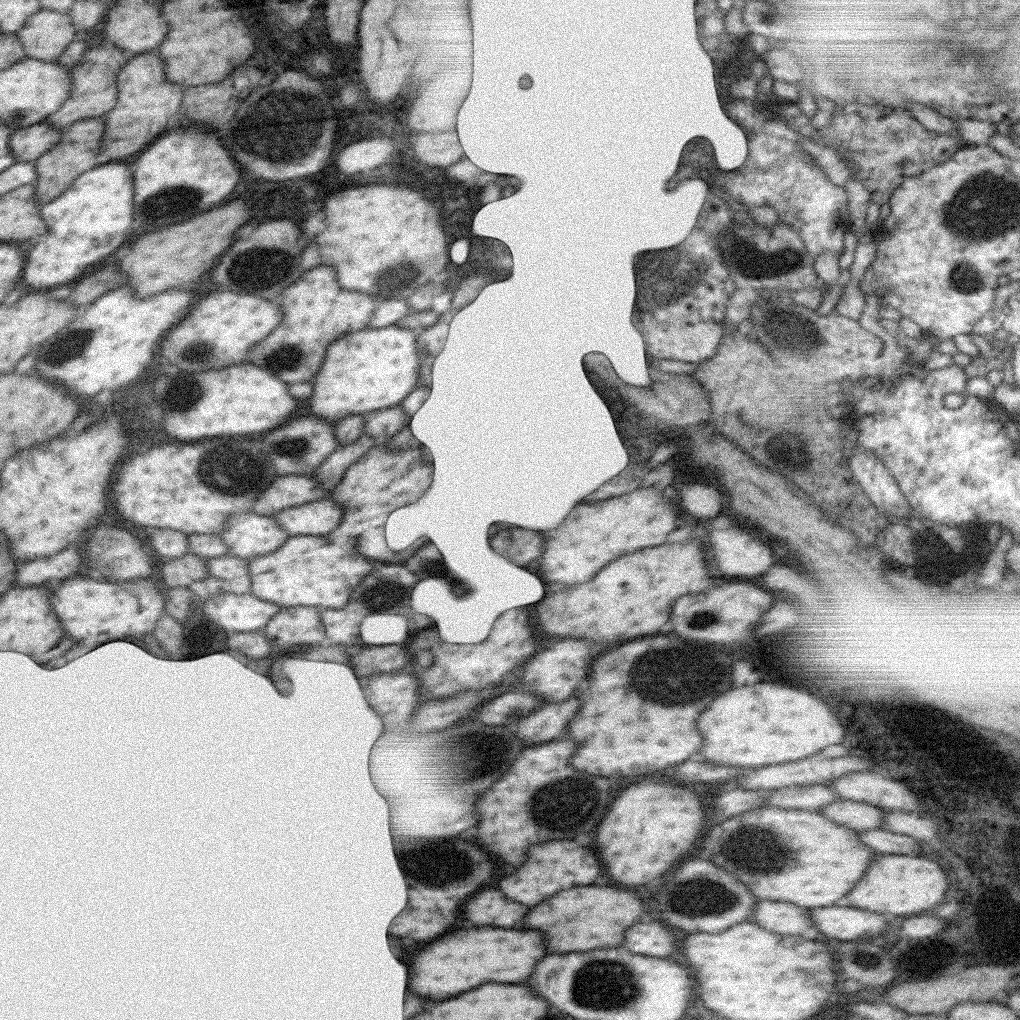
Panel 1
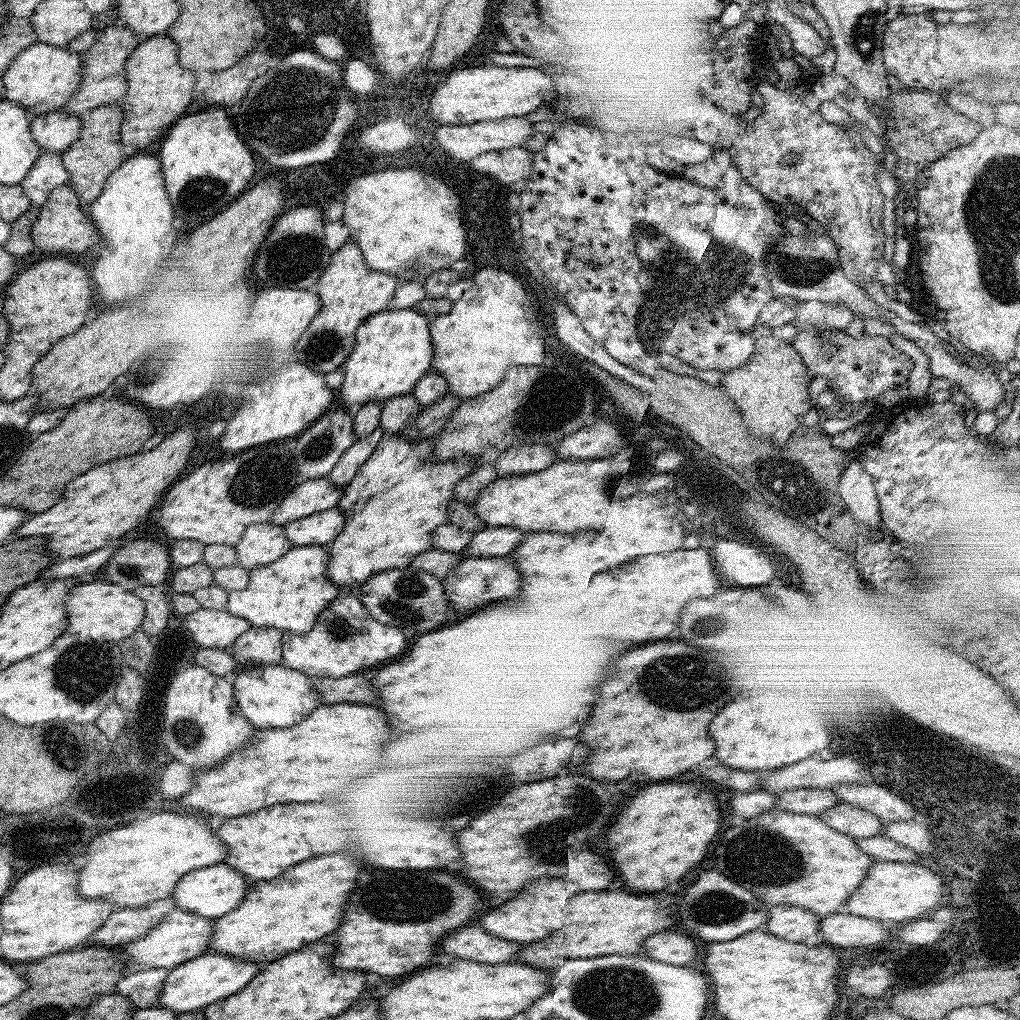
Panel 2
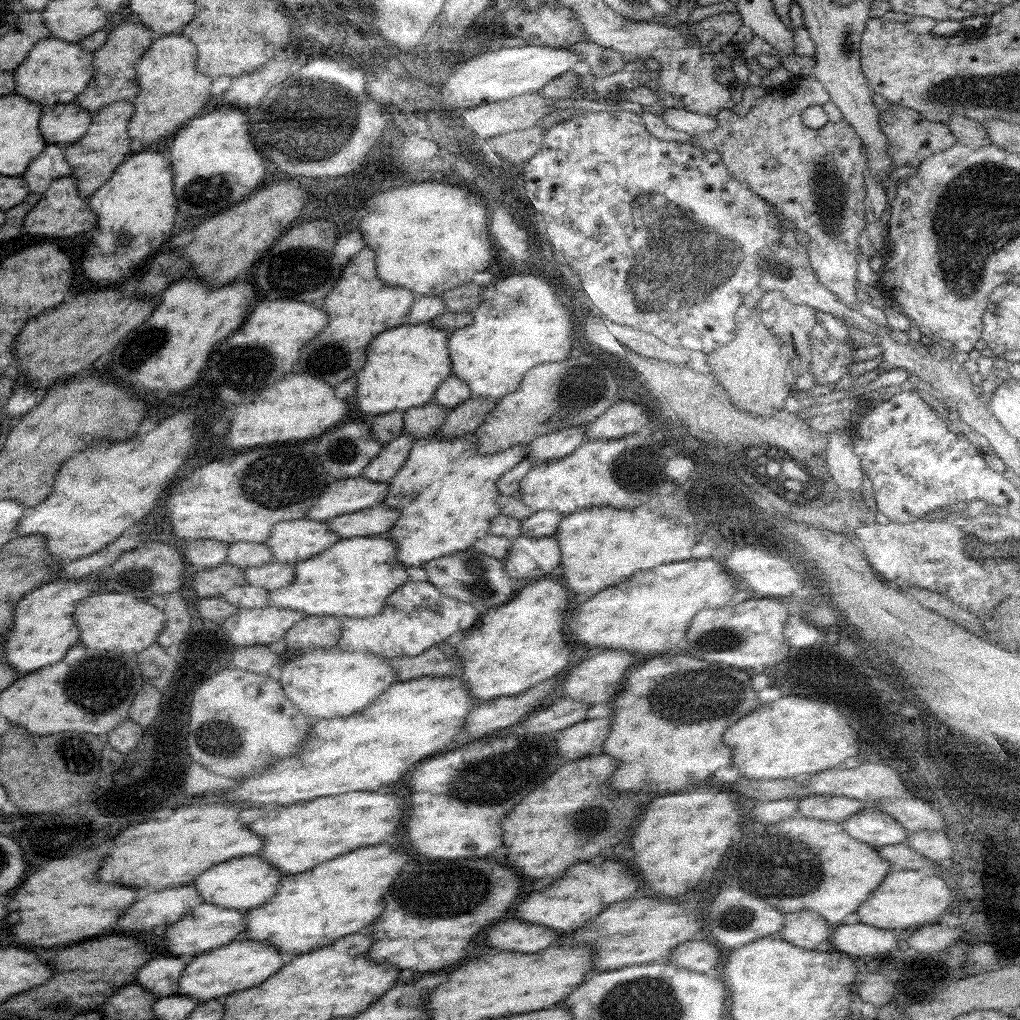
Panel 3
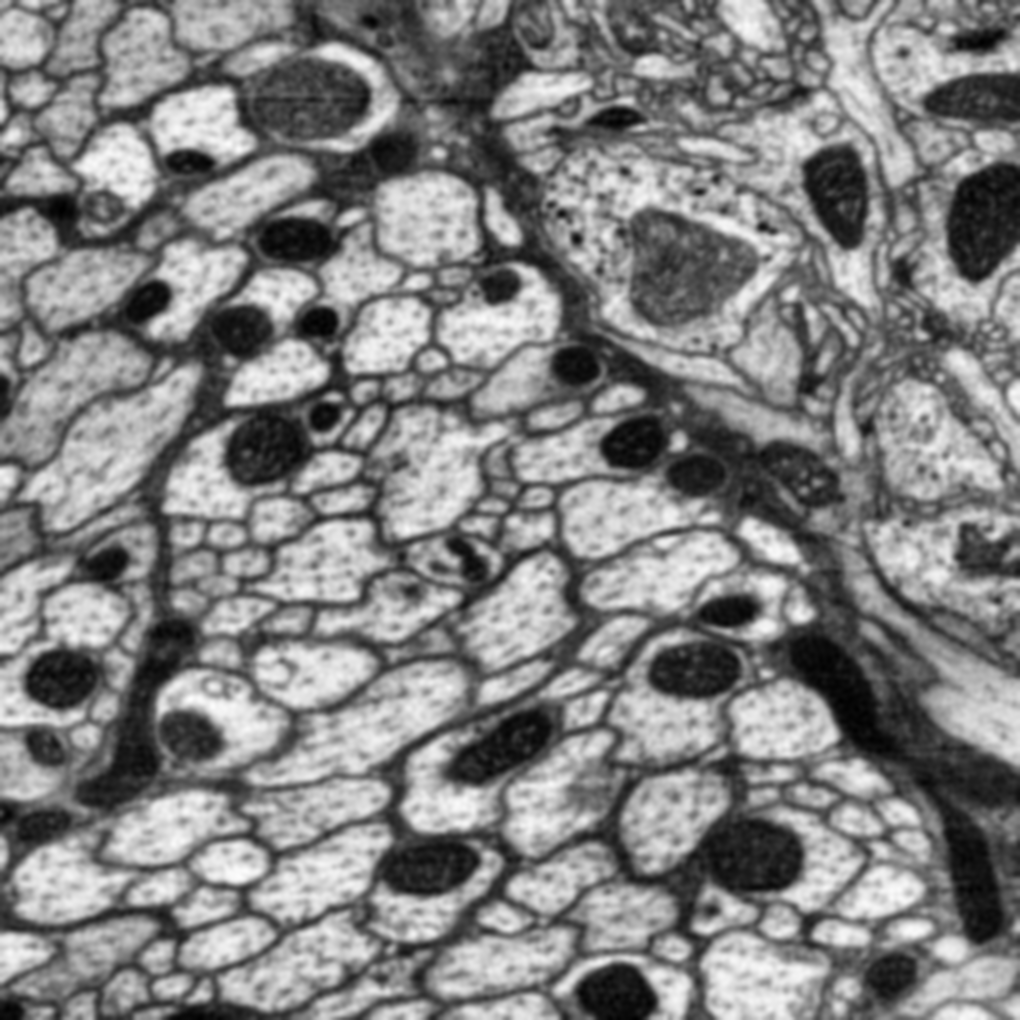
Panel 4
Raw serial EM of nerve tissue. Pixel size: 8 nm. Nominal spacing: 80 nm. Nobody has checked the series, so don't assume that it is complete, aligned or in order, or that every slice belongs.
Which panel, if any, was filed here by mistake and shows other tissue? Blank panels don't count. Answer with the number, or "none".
none

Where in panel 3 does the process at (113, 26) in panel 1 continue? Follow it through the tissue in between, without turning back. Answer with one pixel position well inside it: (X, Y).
(165, 5)

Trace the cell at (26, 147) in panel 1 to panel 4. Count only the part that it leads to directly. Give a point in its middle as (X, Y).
(32, 89)

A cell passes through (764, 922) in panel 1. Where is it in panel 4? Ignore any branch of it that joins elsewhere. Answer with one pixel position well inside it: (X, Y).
(780, 922)

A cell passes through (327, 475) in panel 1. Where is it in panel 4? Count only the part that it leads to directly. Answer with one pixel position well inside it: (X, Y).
(372, 421)

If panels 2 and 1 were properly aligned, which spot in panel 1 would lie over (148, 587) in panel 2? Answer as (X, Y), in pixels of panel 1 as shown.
(143, 582)

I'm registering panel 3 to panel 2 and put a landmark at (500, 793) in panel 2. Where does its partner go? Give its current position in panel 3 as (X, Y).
(536, 775)

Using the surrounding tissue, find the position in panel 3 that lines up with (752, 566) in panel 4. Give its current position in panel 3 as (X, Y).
(758, 591)

